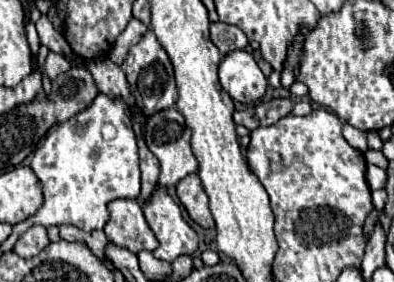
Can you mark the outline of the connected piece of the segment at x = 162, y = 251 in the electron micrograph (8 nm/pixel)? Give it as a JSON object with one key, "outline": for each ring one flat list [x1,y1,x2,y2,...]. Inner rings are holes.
{"outline":[[156,185,152,195,142,203,142,211,160,243,152,253,154,257,174,261,176,257,192,255,198,249,196,231,182,219,182,211,166,193,166,187]]}

